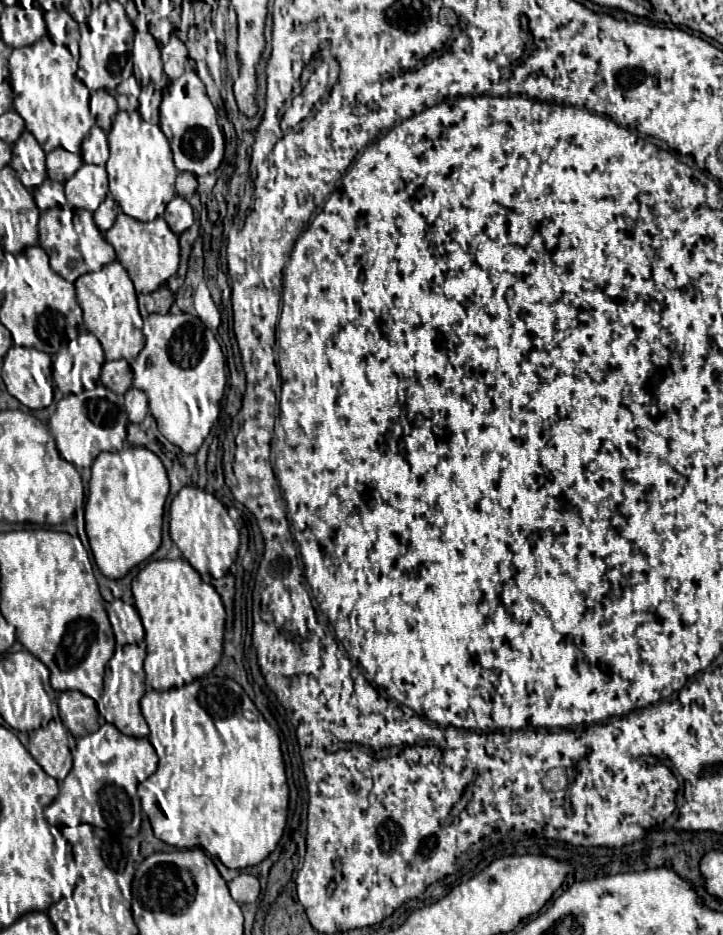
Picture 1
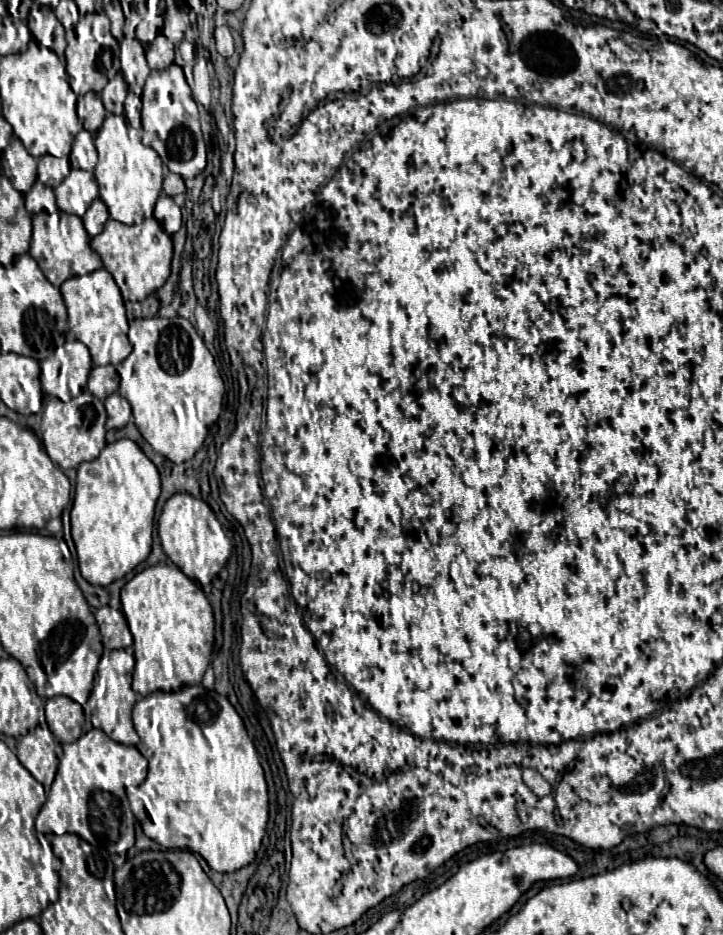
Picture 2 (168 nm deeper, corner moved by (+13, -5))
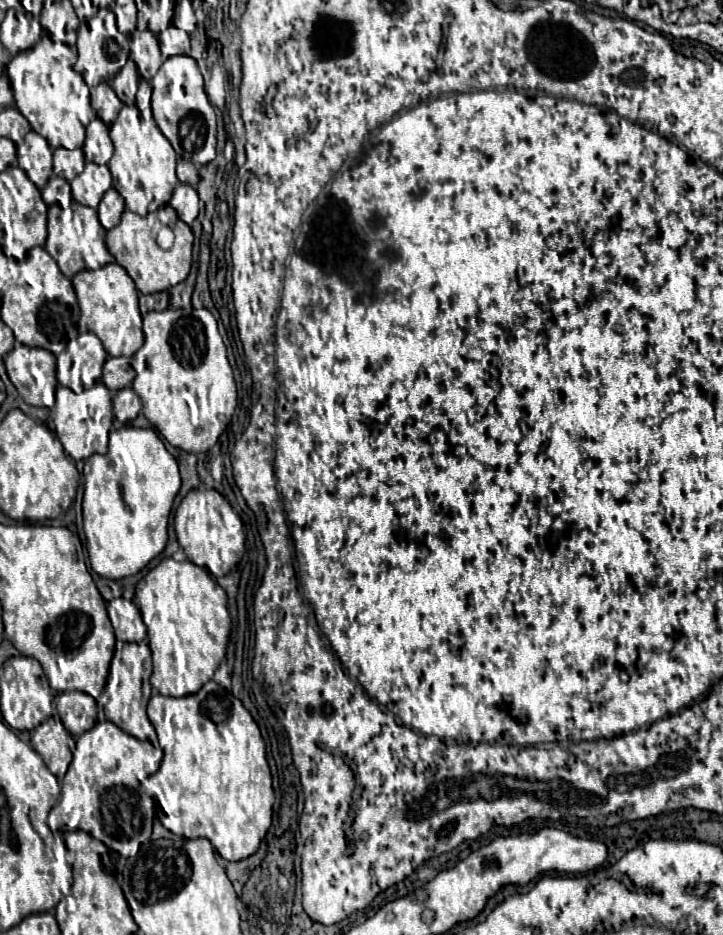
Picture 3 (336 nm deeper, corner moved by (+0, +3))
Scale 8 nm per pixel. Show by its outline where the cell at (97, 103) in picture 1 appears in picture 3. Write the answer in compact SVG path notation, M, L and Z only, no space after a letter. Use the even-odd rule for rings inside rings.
M99 83L97 87L91 87L91 107L95 109L97 117L103 123L111 125L115 121L115 115L123 107L123 103L115 95L115 91L109 87L109 83Z

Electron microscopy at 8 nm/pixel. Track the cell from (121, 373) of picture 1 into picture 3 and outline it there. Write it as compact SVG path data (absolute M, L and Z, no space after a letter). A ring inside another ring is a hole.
M107 357L103 365L103 383L109 391L119 391L133 383L135 369L129 363L129 357Z

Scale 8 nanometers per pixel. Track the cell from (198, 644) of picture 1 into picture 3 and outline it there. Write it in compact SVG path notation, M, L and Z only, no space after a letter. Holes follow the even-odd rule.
M169 557L137 583L134 602L147 625L149 649L153 653L151 685L161 695L171 697L197 693L223 661L229 641L231 619L227 611L227 595L221 585L217 585L207 569L187 559L175 561Z

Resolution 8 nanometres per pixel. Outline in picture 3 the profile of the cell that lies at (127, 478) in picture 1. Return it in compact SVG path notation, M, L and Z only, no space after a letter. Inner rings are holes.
M123 427L109 435L107 455L91 455L85 461L83 479L83 521L91 569L107 579L123 579L139 573L153 557L157 557L165 549L167 543L169 513L173 507L173 499L181 487L175 457L165 449L163 441L153 429Z

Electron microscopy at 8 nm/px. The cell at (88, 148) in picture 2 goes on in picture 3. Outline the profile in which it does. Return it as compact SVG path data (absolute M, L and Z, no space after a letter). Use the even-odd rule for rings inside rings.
M93 119L87 125L87 137L83 143L85 161L105 165L113 155L113 143L109 139L109 127L101 119Z

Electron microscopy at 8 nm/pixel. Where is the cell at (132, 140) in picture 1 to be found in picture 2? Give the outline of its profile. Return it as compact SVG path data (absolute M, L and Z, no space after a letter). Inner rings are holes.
M124 111L122 115L108 115L94 139L100 157L94 169L100 185L100 199L108 205L110 217L126 225L138 224L144 218L152 217L164 180L165 170L160 155L152 147L142 145L142 134L142 127L135 129L128 124Z

